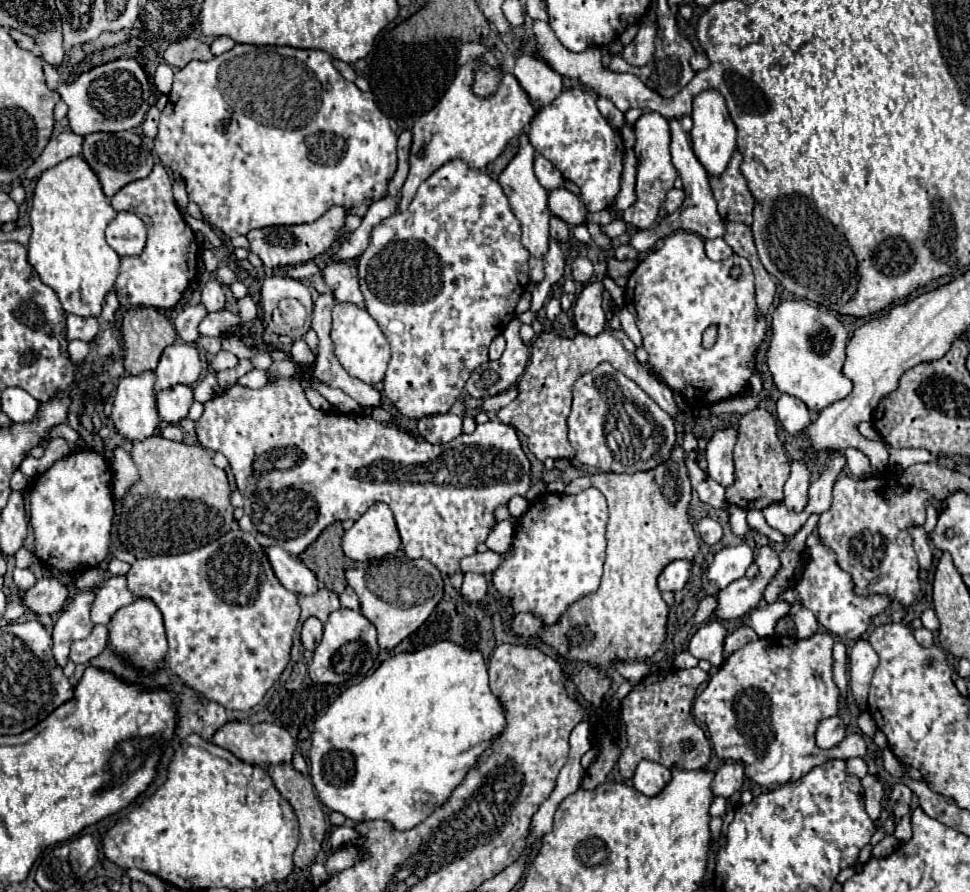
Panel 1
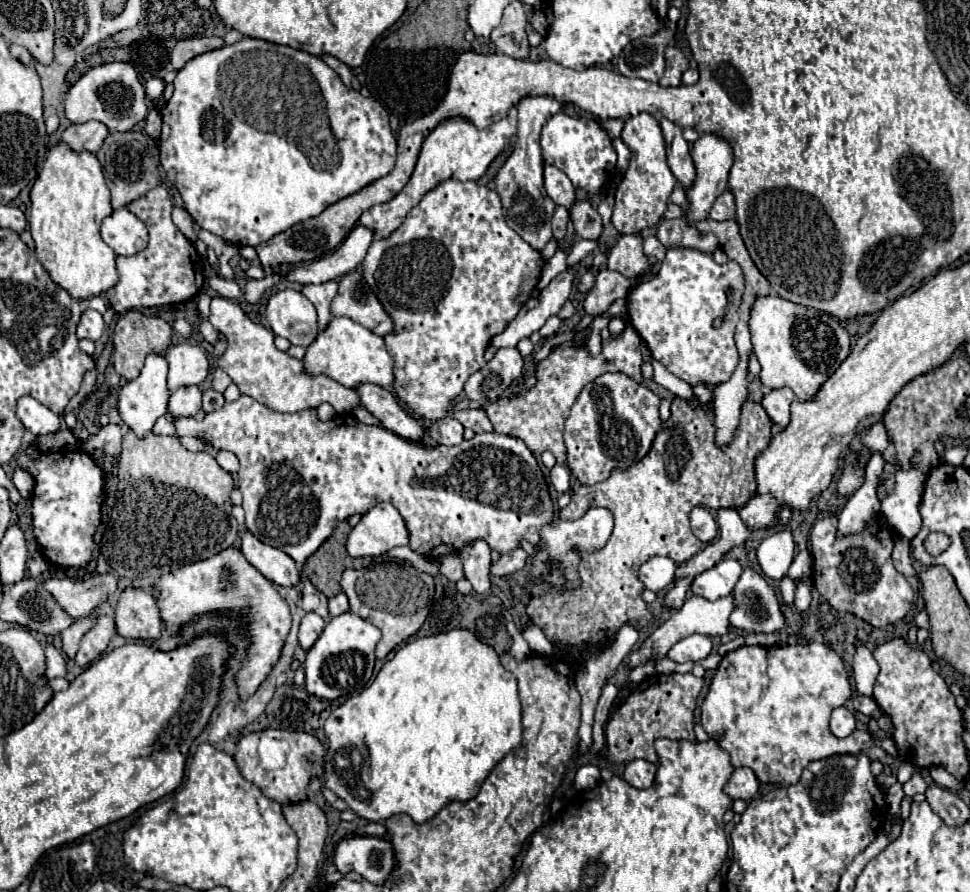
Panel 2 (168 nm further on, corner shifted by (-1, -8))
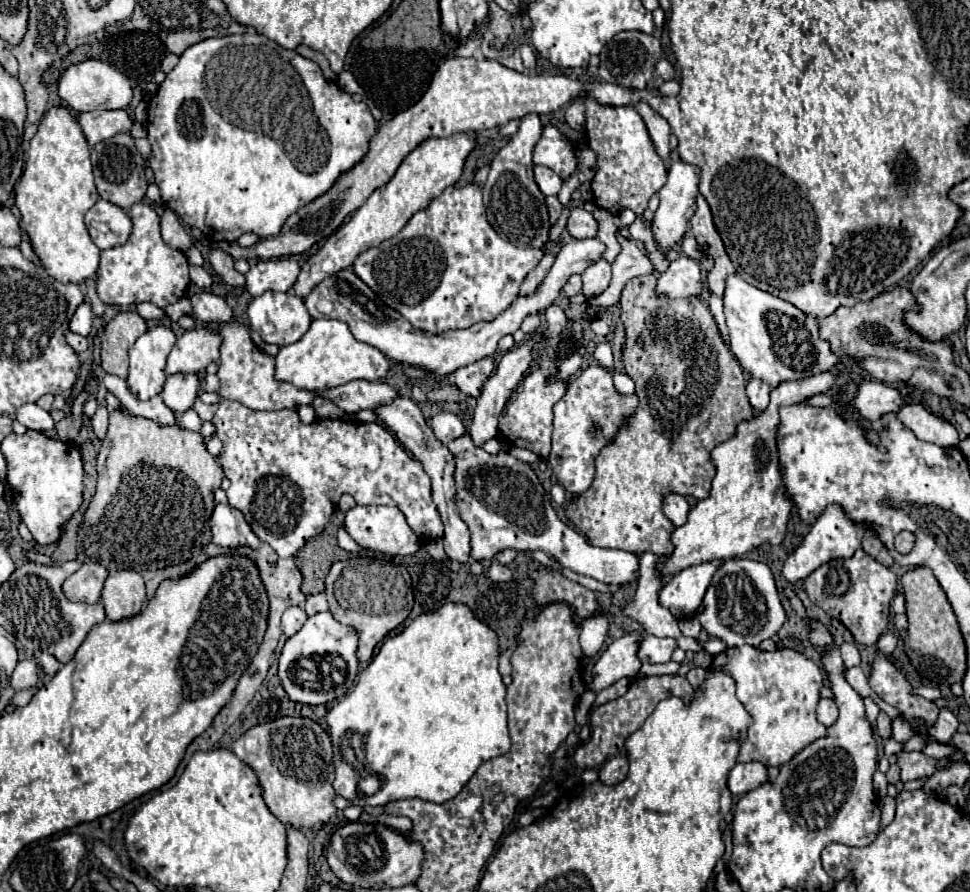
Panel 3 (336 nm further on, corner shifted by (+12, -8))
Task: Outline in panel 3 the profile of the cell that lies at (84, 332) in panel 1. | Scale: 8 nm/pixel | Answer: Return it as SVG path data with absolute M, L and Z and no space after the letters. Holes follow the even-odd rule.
M85 301L85 303L79 305L79 309L75 311L75 315L73 315L71 323L69 323L69 329L71 329L73 333L79 333L79 335L87 337L89 331L91 331L91 327L93 327L93 311L91 311L91 305Z

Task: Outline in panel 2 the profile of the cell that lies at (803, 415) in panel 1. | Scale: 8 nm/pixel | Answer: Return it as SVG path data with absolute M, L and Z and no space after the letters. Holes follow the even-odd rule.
M788 387L772 389L770 393L766 393L762 397L762 407L770 415L770 419L784 429L788 425L788 421L790 421L790 403L794 399L796 399L796 395Z

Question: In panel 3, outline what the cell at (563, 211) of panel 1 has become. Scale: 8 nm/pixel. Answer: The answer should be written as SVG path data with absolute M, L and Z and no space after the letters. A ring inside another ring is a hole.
M575 207L575 209L571 209L569 219L567 219L567 231L573 239L595 237L597 235L597 221L583 207Z

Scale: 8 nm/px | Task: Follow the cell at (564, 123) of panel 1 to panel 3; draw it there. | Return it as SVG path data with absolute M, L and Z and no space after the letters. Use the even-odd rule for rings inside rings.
M553 125L543 127L541 139L533 149L533 163L553 169L563 181L567 181L579 167L571 141Z

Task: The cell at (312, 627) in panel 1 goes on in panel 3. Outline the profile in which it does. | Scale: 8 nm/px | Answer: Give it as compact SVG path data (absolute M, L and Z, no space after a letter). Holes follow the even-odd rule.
M291 607L287 613L283 613L283 633L287 637L293 637L307 621L307 613L301 607Z

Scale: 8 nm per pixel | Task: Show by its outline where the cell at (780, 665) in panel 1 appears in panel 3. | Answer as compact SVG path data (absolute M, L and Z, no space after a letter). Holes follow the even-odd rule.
M743 645L713 657L711 669L729 673L735 679L737 699L753 717L745 739L737 739L741 745L737 761L761 761L765 767L781 767L819 737L827 737L827 727L815 719L823 675L821 669L803 653L793 649L777 649L769 653Z

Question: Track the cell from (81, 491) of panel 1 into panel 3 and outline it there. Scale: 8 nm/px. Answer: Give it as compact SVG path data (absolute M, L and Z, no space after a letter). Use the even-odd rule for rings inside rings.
M39 431L7 435L1 443L7 461L7 483L13 489L21 521L39 545L55 545L59 527L67 523L83 503L83 463L73 443L49 439Z

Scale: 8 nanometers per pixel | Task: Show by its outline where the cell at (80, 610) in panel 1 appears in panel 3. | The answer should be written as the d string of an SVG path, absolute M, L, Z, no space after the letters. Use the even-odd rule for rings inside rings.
M23 659L17 663L13 675L11 675L11 685L15 685L17 691L25 689L25 687L31 687L31 685L37 685L39 681L39 667L35 661L31 659Z

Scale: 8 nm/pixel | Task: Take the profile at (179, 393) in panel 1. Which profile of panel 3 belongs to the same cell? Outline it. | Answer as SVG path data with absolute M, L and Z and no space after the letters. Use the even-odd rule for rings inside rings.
M175 375L167 377L165 387L161 391L161 399L173 413L181 415L193 407L197 391L199 391L197 375Z

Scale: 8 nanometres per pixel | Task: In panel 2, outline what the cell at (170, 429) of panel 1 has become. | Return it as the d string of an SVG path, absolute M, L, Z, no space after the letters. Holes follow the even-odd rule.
M182 437L180 441L190 451L206 451L206 449L210 449L210 443L204 441L204 439L200 439L200 437Z

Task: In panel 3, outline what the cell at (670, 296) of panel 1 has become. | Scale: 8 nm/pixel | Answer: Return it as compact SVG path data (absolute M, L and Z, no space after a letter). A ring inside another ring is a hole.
M681 255L673 263L669 263L667 271L657 279L655 293L665 295L667 299L701 297L703 279L699 263L687 255Z

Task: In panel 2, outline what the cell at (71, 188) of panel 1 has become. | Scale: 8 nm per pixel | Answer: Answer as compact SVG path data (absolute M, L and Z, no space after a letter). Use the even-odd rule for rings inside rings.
M64 141L54 145L30 189L28 223L40 263L52 281L76 299L102 295L118 283L116 253L100 237L100 223L110 213L110 191L98 157L88 151L76 153Z

